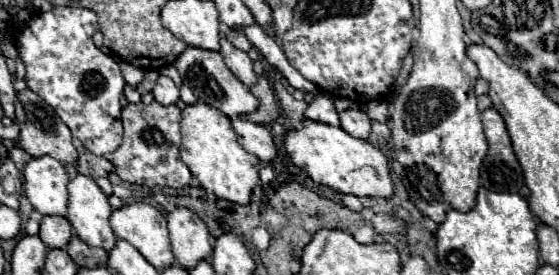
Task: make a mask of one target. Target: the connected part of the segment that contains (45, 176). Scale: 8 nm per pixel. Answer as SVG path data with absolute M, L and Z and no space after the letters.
M49 155L31 159L25 165L23 175L25 175L25 195L41 215L59 215L59 217L67 215L69 175L57 159Z

